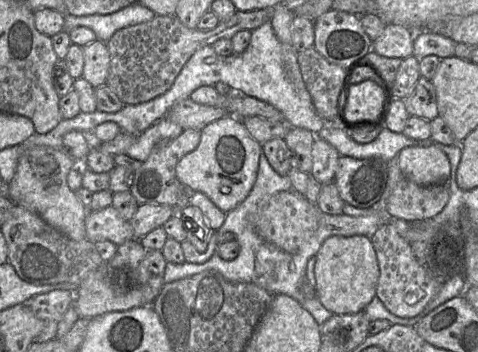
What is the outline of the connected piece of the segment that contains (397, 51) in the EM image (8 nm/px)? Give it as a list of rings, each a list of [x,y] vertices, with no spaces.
[[[386,24],[383,33],[372,42],[372,50],[388,58],[405,59],[413,55],[414,35],[403,26]]]

